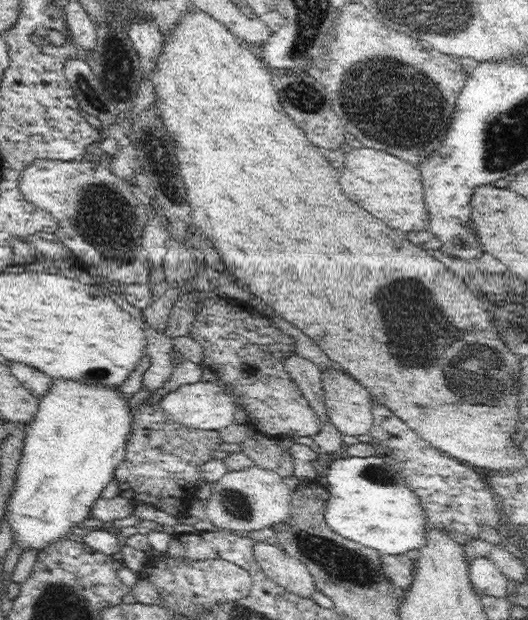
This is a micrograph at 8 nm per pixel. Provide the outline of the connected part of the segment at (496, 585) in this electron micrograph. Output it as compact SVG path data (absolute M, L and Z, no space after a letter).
M476 556L468 564L471 584L481 595L506 597L508 594L507 576L491 561L490 558Z

